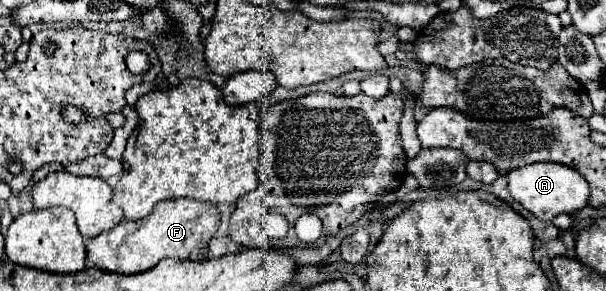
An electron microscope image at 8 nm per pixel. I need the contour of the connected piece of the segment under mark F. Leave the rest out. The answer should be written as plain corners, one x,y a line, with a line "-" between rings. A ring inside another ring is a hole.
190,199
162,201
150,217
142,221
122,221
114,229
92,237
86,243
86,261
92,267
118,273
140,273
152,269
160,259
204,261
208,241
216,235
218,209
210,203
194,203

